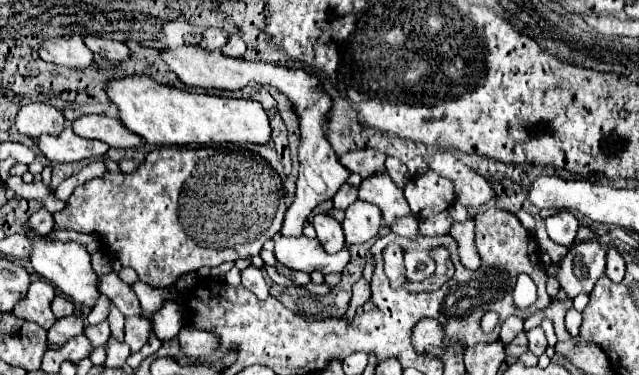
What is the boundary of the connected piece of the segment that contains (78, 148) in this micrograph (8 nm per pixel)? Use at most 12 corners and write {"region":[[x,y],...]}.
{"region":[[74,134],[36,140],[50,165],[41,173],[49,186],[52,166],[104,156],[110,146]]}

